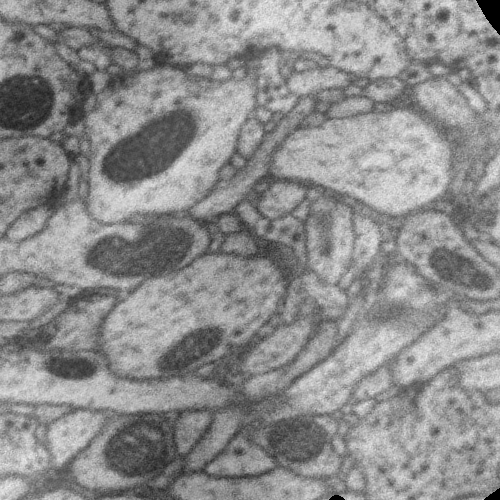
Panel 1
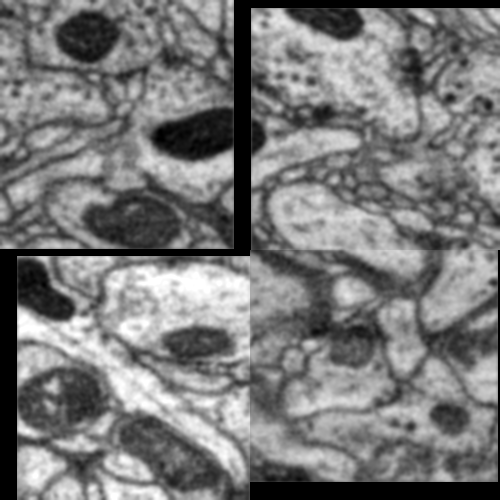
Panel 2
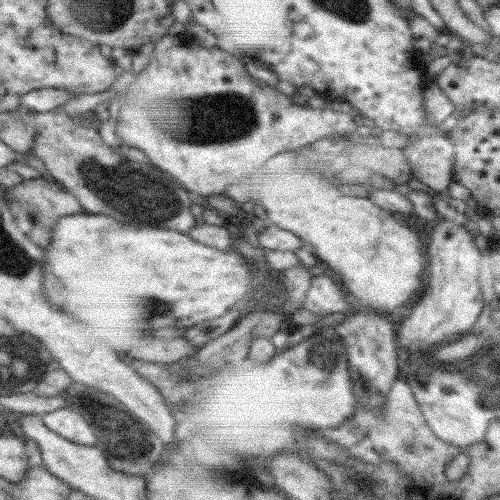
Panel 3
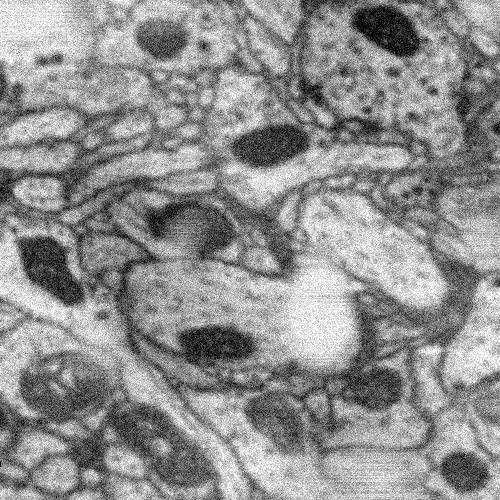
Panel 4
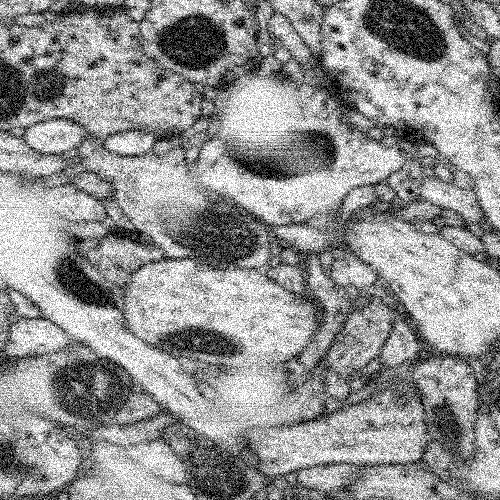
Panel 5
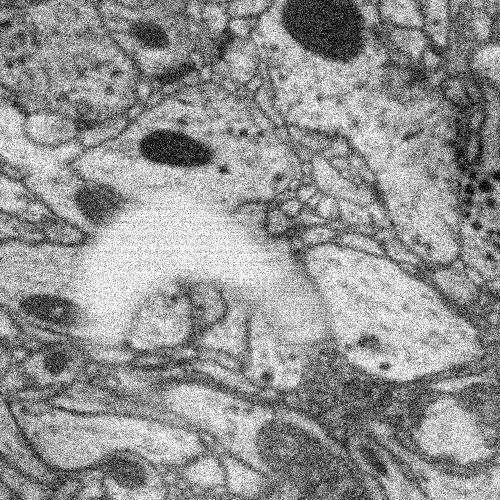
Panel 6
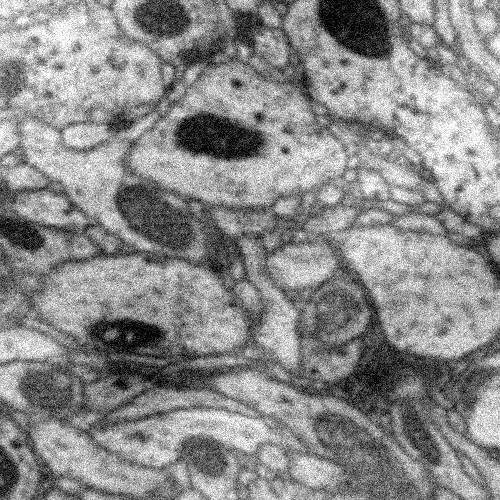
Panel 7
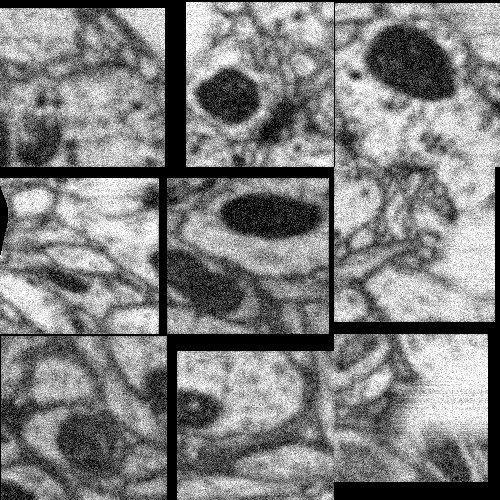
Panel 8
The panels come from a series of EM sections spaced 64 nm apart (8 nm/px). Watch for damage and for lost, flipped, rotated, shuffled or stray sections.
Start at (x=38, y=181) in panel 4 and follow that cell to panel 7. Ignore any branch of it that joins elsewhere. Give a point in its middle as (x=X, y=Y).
(x=40, y=207)

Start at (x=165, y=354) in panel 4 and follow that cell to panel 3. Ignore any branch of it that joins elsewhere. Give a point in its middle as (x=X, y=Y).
(x=167, y=351)

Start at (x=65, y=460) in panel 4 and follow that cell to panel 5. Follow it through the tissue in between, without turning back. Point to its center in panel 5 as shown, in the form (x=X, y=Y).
(x=88, y=495)

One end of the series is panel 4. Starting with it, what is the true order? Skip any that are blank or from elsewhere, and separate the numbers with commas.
4, 2, 3, 5, 1, 8, 7, 6

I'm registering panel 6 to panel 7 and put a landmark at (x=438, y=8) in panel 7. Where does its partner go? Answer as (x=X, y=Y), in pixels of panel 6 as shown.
(x=435, y=14)

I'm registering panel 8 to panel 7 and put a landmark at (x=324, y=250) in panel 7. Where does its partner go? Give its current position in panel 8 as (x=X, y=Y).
(x=358, y=291)

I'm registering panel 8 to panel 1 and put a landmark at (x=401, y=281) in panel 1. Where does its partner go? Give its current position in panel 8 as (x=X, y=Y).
(x=387, y=430)

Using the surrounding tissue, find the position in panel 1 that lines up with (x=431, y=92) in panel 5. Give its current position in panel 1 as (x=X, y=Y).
(x=246, y=4)

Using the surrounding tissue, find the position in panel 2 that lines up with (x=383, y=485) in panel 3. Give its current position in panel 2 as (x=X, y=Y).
(x=426, y=460)

